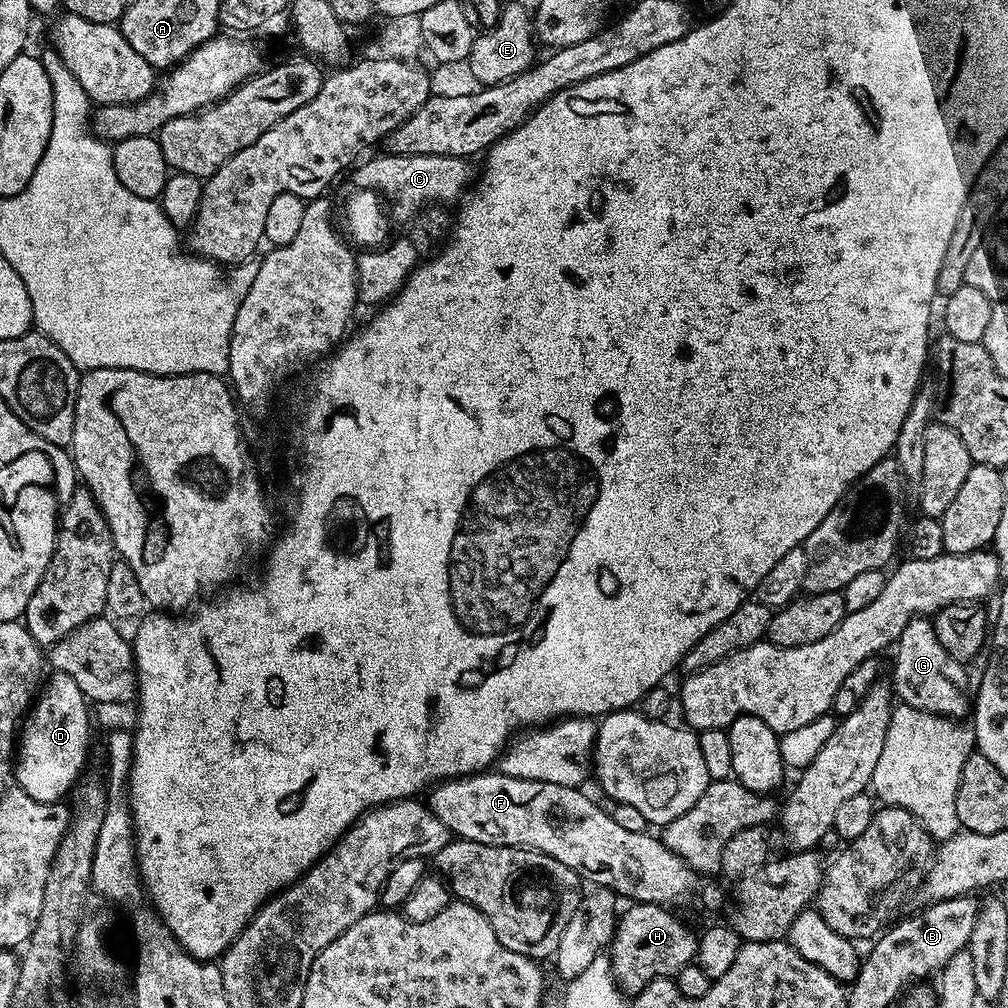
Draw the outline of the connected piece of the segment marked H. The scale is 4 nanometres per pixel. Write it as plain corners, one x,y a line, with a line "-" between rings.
632,902
627,907
625,912
623,909
619,913
616,922
616,935
610,943
610,959
616,985
631,998
650,986
650,982
674,978
685,966
693,963
698,950
698,936
663,904

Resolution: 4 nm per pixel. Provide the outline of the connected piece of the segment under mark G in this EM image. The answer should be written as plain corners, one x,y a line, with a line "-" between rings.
916,616
909,622
896,640
895,652
890,683
901,705
944,717
964,718
969,715
970,688
968,692
968,672
964,669
967,667
955,660
942,642
938,642
935,623
929,617

